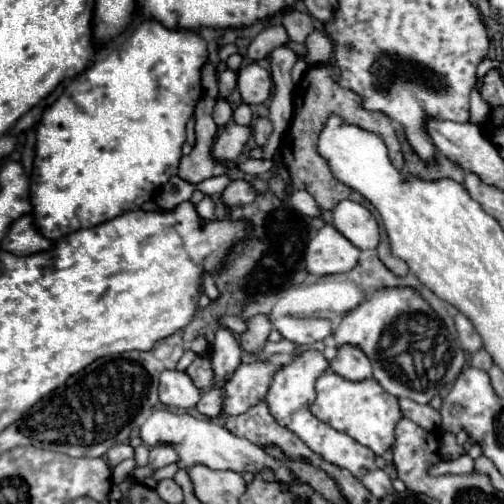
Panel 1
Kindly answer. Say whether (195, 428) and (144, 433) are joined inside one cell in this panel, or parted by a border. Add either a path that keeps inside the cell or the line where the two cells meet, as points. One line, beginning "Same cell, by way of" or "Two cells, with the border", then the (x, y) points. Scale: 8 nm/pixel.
Same cell, by way of (166, 433), (154, 431)

